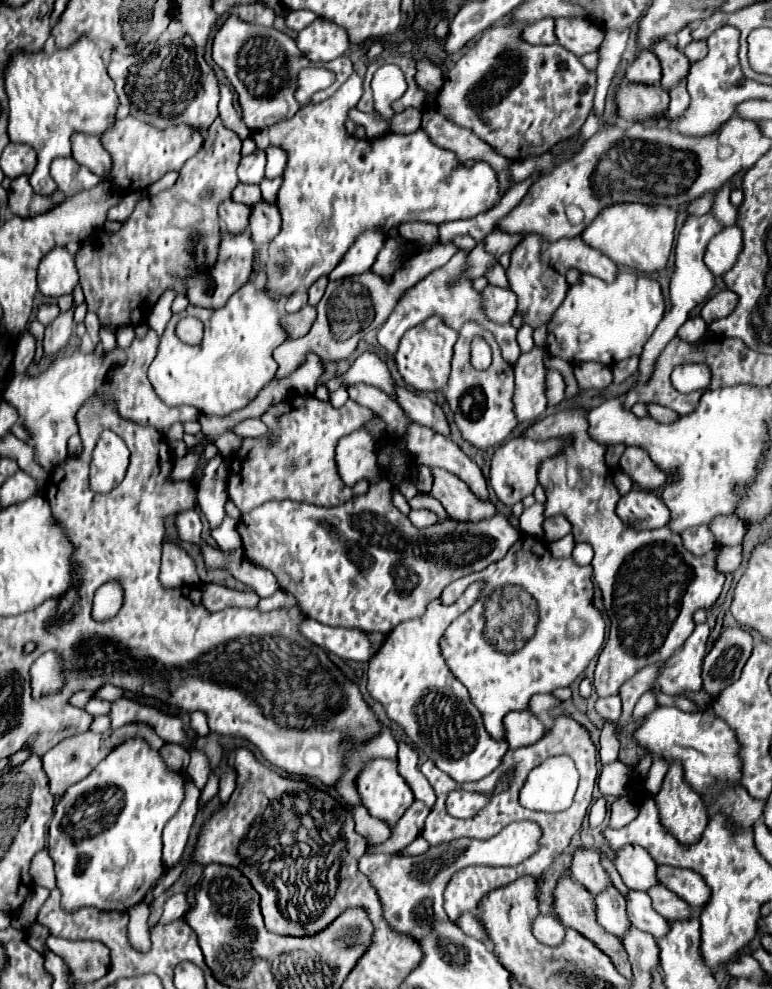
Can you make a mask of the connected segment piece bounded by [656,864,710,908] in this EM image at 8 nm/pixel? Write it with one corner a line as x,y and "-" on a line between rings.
660,864
656,878
662,886
670,888
676,896
682,896
682,900
686,900
694,908
702,908
710,896
710,888
702,880
702,876
698,876
692,870
682,870
682,868

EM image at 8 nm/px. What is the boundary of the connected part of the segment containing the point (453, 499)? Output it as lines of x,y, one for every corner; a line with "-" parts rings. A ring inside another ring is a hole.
430,468
432,470
432,496
444,506
450,518
462,520
462,522
474,522
482,520
494,514
494,504
480,502
470,488
454,474
450,474
444,468

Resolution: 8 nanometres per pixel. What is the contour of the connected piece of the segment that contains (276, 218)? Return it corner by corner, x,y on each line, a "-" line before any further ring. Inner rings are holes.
260,200
252,206
250,214
250,234
256,244
268,244
280,228
280,212
276,204
268,204
266,200

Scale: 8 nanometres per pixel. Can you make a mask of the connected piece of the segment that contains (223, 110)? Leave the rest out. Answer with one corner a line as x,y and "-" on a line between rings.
220,84
220,104
218,104
218,110
220,110
222,122
224,122
230,130
234,130
242,140
250,136
248,126
244,124
244,120
240,118
240,114
236,112
236,108
232,106
232,92
230,92
230,88
224,86
224,84

